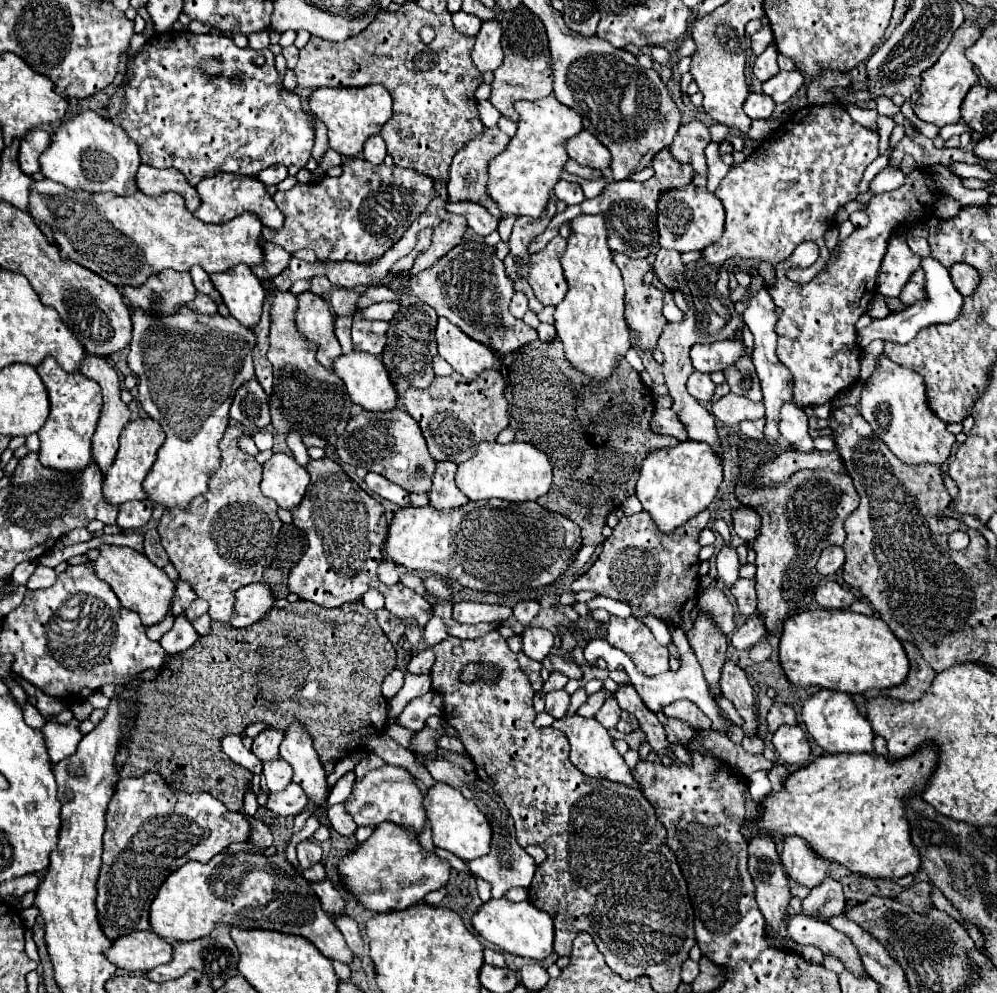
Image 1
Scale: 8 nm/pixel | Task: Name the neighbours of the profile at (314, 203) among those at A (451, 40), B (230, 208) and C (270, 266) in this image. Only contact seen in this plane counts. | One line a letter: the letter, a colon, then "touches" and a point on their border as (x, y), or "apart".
A: touches (416, 170)
B: touches (280, 210)
C: touches (279, 245)

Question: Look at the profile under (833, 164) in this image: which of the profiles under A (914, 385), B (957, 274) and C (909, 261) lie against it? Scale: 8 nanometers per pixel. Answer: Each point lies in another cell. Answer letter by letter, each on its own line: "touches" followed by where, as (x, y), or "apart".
A: apart
B: apart
C: apart

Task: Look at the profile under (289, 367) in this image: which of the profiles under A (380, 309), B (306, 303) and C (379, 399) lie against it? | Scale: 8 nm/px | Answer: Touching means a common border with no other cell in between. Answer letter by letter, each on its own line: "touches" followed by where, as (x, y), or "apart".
A: apart
B: touches (307, 339)
C: touches (344, 385)

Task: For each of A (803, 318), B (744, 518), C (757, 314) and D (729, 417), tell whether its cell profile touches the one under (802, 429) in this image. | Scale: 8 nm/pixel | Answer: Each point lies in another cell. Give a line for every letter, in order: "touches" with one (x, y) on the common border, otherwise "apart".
A: touches (796, 405)
B: apart
C: touches (779, 418)
D: apart

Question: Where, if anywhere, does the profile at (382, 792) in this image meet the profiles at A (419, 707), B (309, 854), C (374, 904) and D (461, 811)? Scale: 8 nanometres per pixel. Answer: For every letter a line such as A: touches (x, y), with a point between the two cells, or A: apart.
A: apart
B: apart
C: touches (398, 826)
D: touches (424, 809)

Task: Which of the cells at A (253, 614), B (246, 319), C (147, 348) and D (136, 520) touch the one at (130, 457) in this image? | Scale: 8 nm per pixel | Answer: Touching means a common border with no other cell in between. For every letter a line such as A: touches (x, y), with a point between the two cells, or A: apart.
A: apart
B: apart
C: touches (156, 453)
D: touches (132, 500)

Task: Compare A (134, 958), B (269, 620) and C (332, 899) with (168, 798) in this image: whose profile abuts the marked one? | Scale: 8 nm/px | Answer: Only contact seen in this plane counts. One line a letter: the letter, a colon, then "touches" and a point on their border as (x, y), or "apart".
A: touches (131, 932)
B: touches (184, 790)
C: apart

